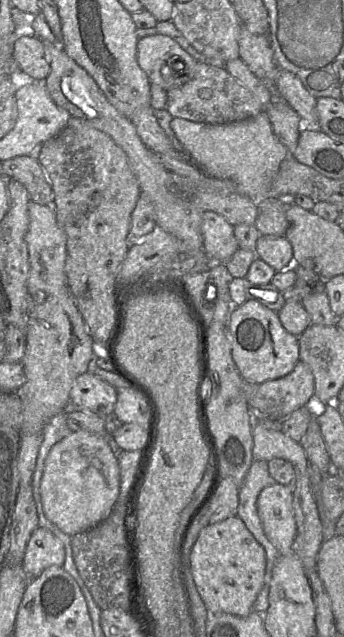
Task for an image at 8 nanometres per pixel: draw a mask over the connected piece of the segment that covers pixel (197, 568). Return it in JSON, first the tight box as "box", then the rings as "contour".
{"box":[190,516,266,616],"contour":[[[238,516],[204,528],[190,555],[190,568],[197,592],[210,614],[247,616],[264,584],[266,552]]]}

